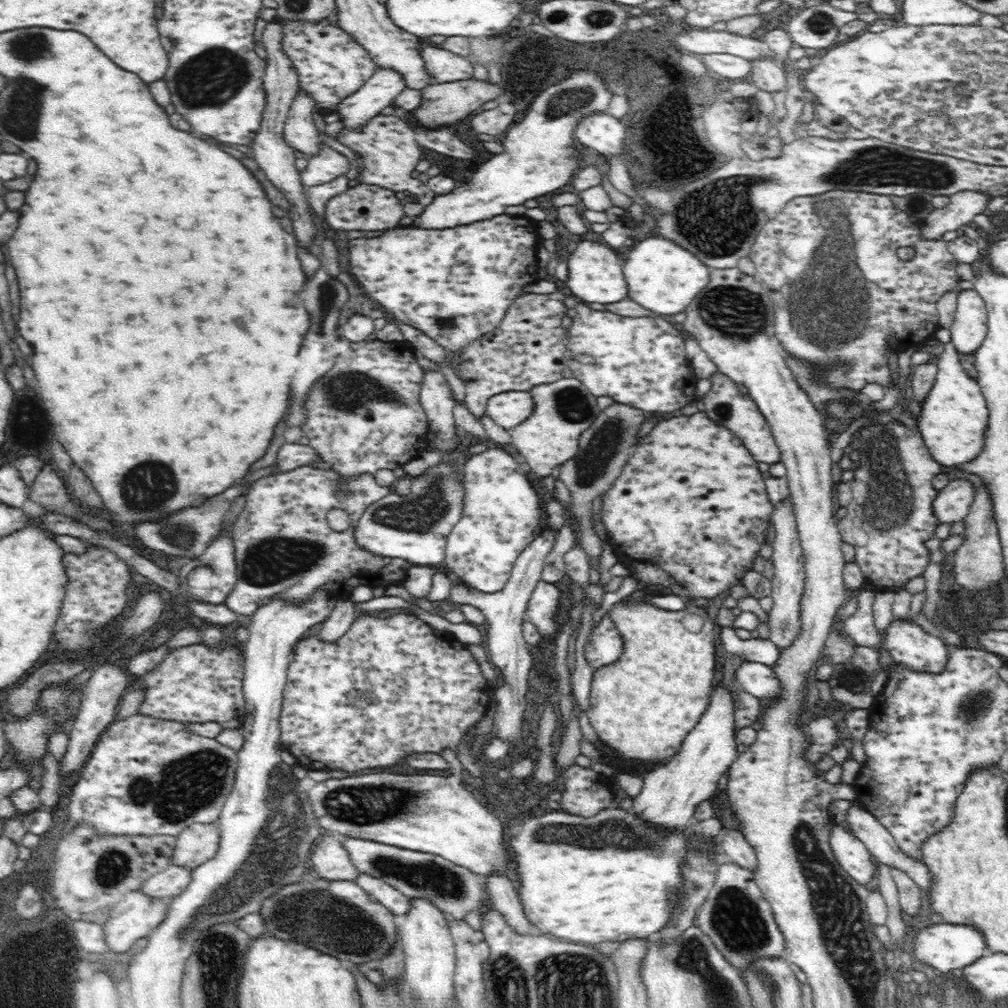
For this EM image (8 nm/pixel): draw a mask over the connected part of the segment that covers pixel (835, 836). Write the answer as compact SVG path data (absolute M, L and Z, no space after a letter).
M836 825L830 828L829 844L843 872L848 874L857 885L866 885L877 870L877 862L866 846L853 834L848 834L844 826Z

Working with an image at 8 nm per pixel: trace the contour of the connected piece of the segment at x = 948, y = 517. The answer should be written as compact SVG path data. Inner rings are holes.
M952 480L936 494L932 502L939 523L964 521L974 502L974 484L970 480Z

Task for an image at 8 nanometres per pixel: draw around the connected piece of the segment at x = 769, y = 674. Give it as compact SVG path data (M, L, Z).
M744 662L736 670L736 680L742 690L758 698L761 703L772 701L782 694L782 685L774 669L762 663Z

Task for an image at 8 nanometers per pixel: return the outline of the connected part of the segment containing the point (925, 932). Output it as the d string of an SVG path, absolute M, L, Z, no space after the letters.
M944 922L932 924L920 929L913 940L914 951L912 956L916 965L920 962L926 963L940 974L950 971L959 972L989 953L987 939L984 938L983 931L974 924Z

